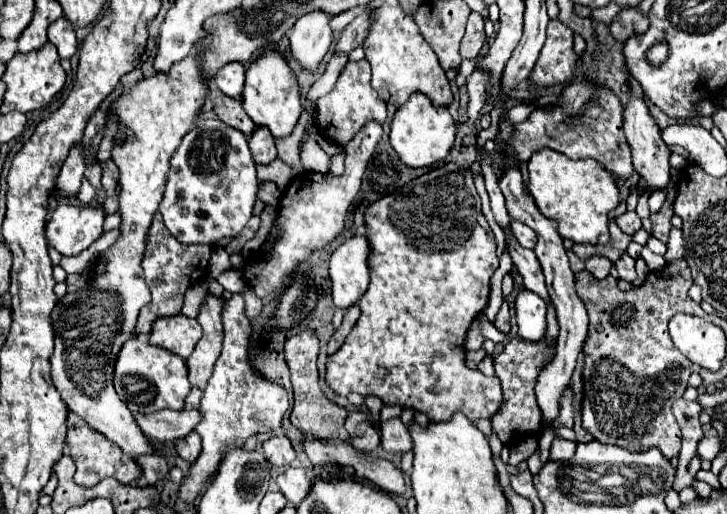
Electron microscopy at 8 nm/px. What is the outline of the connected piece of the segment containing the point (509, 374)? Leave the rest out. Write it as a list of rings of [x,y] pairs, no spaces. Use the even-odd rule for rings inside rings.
[[[515,338],[497,356],[495,374],[501,380],[503,404],[501,404],[499,412],[491,418],[491,426],[493,426],[493,432],[501,438],[501,442],[505,446],[511,446],[511,444],[523,440],[525,436],[529,436],[533,430],[537,430],[541,426],[543,416],[541,416],[541,410],[537,406],[533,388],[535,388],[537,374],[541,372],[541,366],[545,366],[553,358],[553,354],[555,352],[547,348],[545,340],[541,340],[541,342],[521,342],[521,338]]]

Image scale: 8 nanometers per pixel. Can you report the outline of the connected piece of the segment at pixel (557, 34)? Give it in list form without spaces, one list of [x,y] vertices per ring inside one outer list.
[[[551,20],[547,26],[545,46],[541,48],[535,70],[531,72],[533,84],[551,86],[573,78],[575,62],[577,56],[573,52],[573,32],[565,24]]]

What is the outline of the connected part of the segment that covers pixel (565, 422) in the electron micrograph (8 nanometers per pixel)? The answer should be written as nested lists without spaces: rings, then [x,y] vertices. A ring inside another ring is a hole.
[[[567,388],[565,394],[561,396],[561,414],[551,424],[551,428],[559,428],[559,426],[573,428],[573,396],[571,396],[571,388]]]

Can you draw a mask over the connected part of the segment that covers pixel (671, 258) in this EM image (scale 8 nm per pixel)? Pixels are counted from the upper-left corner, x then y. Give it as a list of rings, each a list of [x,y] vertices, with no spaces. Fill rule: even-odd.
[[[671,228],[671,238],[669,238],[669,242],[667,242],[667,254],[665,254],[667,264],[669,264],[669,262],[675,262],[675,260],[681,260],[683,254],[685,254],[685,248],[683,248],[681,230],[679,230],[679,228]]]

